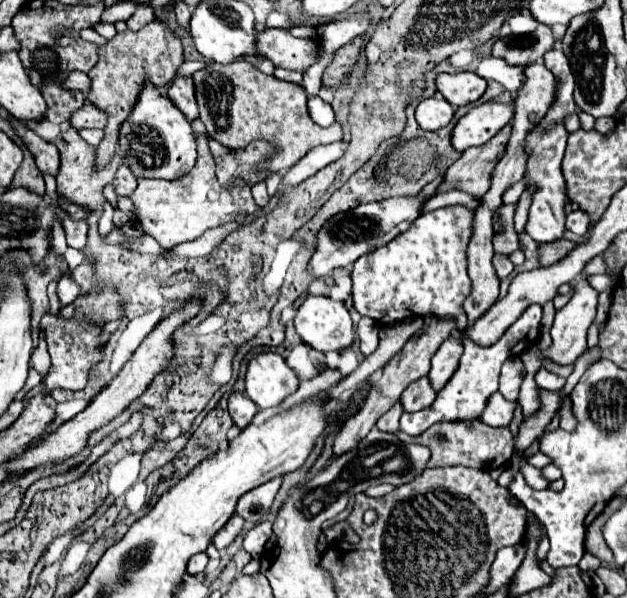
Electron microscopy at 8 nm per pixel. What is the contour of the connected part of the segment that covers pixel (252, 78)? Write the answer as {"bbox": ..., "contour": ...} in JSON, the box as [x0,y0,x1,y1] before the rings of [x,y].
{"bbox":[193,63,343,173],"contour":[[[207,63],[193,75],[193,81],[197,105],[201,111],[199,119],[205,123],[207,133],[229,149],[243,149],[255,139],[273,141],[277,153],[271,159],[271,169],[277,173],[285,173],[309,149],[343,139],[343,129],[339,123],[327,129],[313,123],[301,85],[269,77],[251,63]]]}

